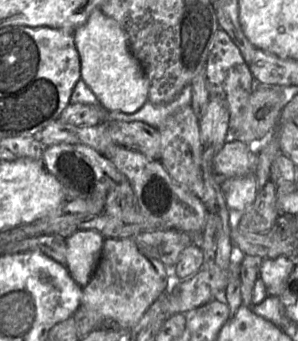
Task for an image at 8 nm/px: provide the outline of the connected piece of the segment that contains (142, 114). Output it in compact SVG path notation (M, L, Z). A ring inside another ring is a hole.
M188 85L183 89L180 95L169 103L155 104L146 101L145 104L134 113L106 110L106 118L124 122L139 121L158 128L170 115L175 113L181 107L190 105L191 101L192 88Z

